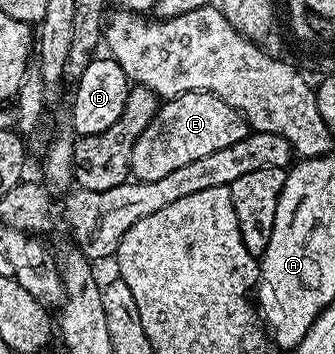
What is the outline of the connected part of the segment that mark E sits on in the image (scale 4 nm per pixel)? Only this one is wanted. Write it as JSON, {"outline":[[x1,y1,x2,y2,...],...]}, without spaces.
{"outline":[[186,93,164,100,149,127,133,143,130,176,137,181,156,181,197,159,205,159,205,155,213,155,213,151,241,143,248,132,247,120,212,93]]}

